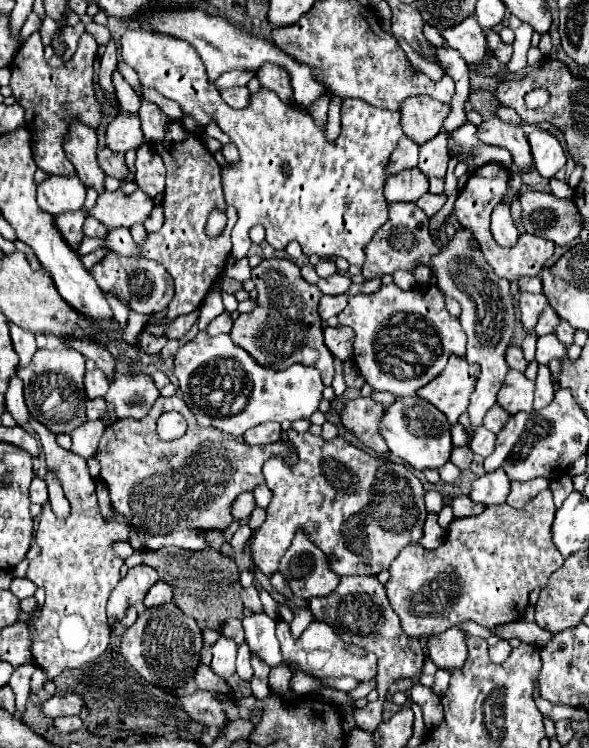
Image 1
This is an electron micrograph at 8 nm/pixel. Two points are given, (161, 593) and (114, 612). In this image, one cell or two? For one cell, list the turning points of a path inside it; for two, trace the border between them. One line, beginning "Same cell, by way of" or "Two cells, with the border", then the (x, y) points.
Two cells, with the border (143, 606), (144, 599), (145, 596), (147, 596), (148, 591), (159, 580)

